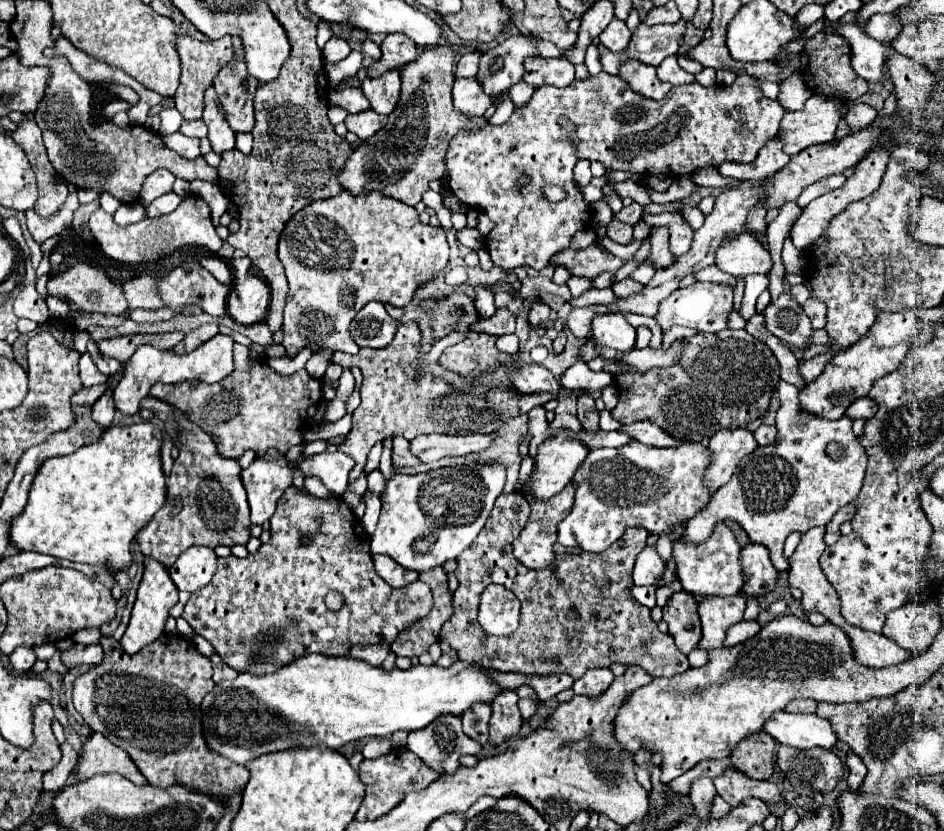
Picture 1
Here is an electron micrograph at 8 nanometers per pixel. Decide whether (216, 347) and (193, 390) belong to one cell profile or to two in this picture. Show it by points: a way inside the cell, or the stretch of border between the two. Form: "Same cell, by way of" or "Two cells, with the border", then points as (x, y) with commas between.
Two cells, with the border (149, 394), (152, 385), (157, 382), (178, 384), (191, 380), (200, 380), (201, 382), (212, 384), (221, 381), (234, 370), (233, 355), (235, 344)

